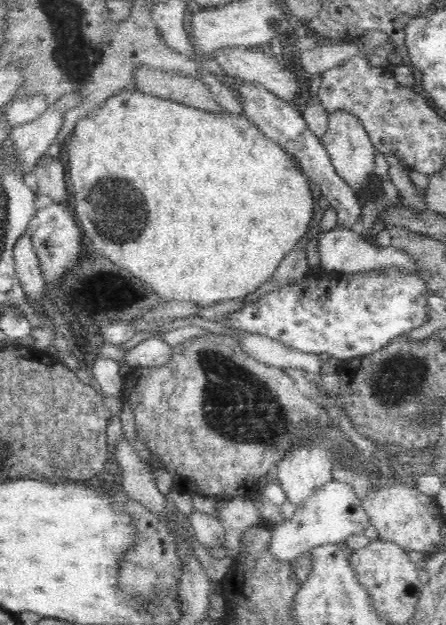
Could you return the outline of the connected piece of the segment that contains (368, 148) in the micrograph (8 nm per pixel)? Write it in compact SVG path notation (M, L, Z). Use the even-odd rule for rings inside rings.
M338 112L329 116L329 120L328 131L321 137L321 143L326 147L336 173L346 181L346 185L352 187L352 191L357 195L368 186L370 176L374 174L378 150L356 116Z

